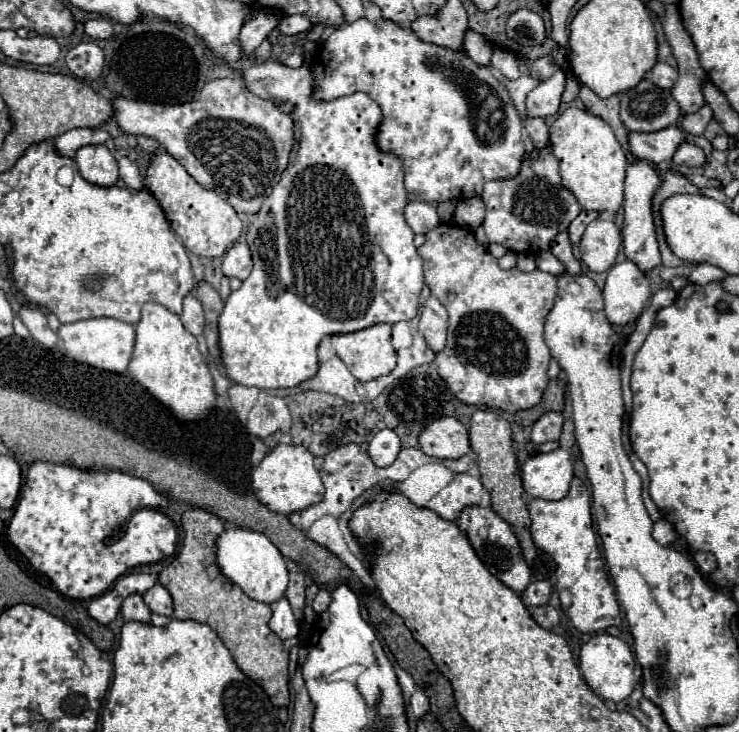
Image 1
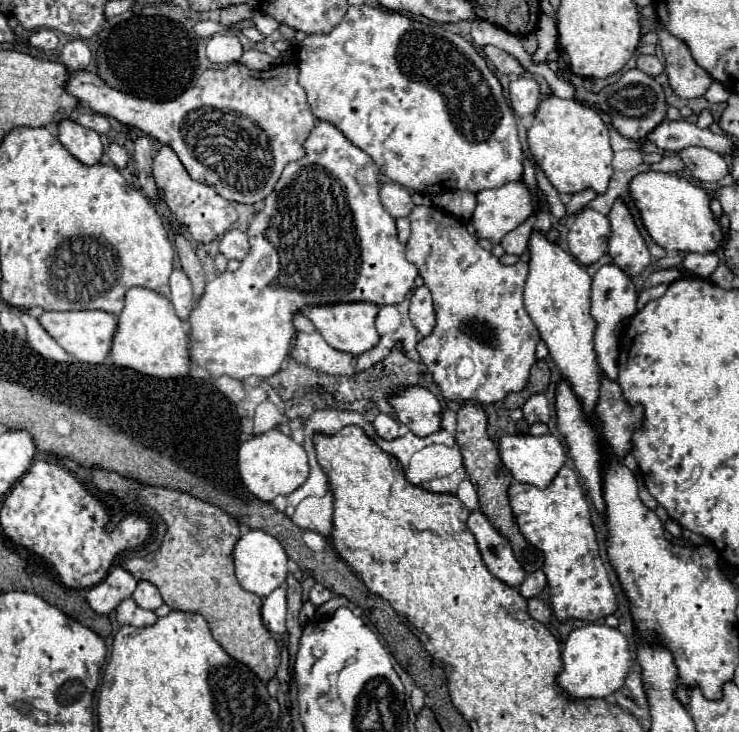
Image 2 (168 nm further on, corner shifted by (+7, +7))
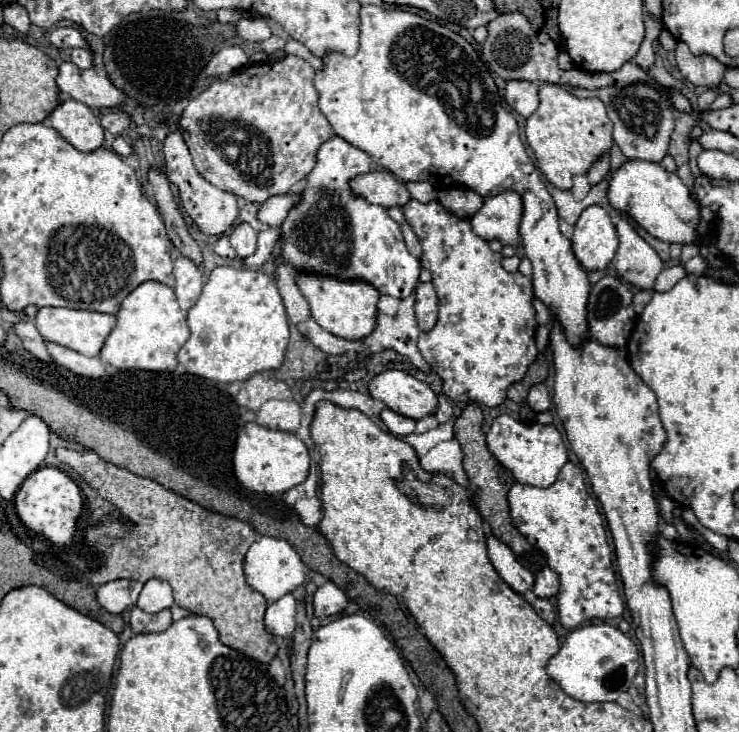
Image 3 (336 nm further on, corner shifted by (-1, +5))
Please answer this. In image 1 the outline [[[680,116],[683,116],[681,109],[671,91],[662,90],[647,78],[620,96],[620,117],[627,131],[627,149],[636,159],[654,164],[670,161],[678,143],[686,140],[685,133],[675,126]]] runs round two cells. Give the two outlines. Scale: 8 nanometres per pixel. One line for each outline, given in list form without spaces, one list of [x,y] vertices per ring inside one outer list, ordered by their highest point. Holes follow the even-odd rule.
[[[649,79],[620,96],[620,117],[626,131],[658,132],[675,125],[681,109],[670,90],[662,90]]]
[[[675,125],[658,132],[627,131],[627,149],[636,159],[649,163],[670,161],[678,143],[686,140],[685,133]]]

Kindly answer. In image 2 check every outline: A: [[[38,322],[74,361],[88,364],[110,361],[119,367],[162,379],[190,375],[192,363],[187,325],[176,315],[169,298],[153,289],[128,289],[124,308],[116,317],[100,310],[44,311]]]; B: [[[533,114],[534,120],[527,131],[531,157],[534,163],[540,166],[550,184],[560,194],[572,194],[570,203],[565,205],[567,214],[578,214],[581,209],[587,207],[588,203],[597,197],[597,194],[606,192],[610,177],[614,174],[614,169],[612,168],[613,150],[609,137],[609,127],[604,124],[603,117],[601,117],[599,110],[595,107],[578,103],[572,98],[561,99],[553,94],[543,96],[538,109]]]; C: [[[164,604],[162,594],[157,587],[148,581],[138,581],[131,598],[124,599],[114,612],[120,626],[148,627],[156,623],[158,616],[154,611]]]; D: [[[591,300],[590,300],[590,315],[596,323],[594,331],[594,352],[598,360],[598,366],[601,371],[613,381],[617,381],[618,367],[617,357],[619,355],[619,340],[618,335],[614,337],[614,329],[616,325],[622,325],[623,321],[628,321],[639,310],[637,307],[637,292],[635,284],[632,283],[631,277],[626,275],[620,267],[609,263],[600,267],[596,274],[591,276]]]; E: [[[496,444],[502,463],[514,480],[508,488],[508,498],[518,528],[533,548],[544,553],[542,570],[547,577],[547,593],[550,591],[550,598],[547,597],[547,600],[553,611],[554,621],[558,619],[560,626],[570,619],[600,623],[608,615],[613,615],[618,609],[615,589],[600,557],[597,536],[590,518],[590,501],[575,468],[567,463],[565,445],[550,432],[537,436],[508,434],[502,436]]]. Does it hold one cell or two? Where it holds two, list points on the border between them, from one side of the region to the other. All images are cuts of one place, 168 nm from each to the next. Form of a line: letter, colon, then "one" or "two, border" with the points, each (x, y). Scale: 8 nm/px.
A: two, border (116, 317), (115, 330), (111, 337), (107, 354), (108, 360)
B: two, border (572, 194), (586, 187), (590, 187), (596, 194)
C: two, border (130, 598), (141, 608), (153, 611)
D: one
E: two, border (566, 463), (544, 487), (514, 481)

